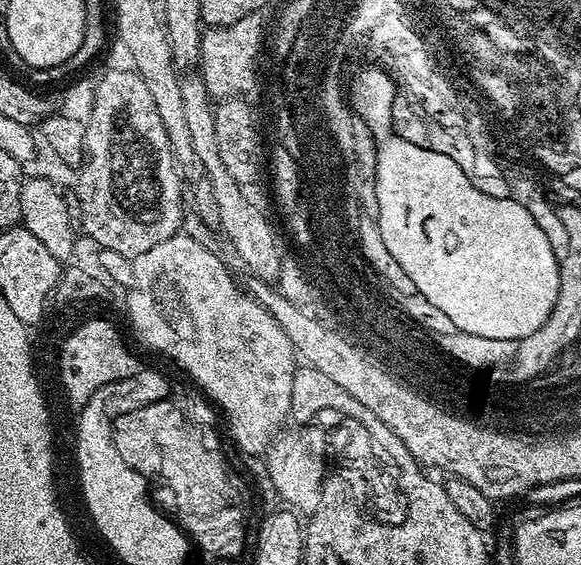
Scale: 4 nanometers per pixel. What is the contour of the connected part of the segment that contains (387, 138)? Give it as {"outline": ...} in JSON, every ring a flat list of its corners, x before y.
{"outline":[[380,66,374,68,361,68,354,71,351,76,357,82,355,89,355,99,359,101,360,114,365,116,368,124,373,124,373,135,378,144,378,150,381,154,381,176,379,178,379,190,383,194,383,212,385,212,385,236,389,248,398,258,403,258,405,262,410,264,413,271,417,273,419,283,427,289,431,299,441,308,445,308,448,316,453,316,456,324,462,324,465,331,470,334,479,334,479,338,496,337,499,340,517,340,526,336,535,334,537,330,545,322,551,314,551,310,557,304,557,295,559,294,559,286,561,285,561,265,559,258,555,254,555,250,551,250,551,242,547,242,547,237,543,234,543,230,539,228,535,218,531,214,527,214,527,210,523,210,523,206,519,206,519,202,515,202,511,198,499,202,491,198,491,194,484,193,483,190,477,188,472,181,469,180,467,174,452,160,447,153,441,153,435,147,426,146,424,143,416,144,406,139,404,136,395,134,395,108,393,112,393,90,395,91,395,83,389,73]]}

